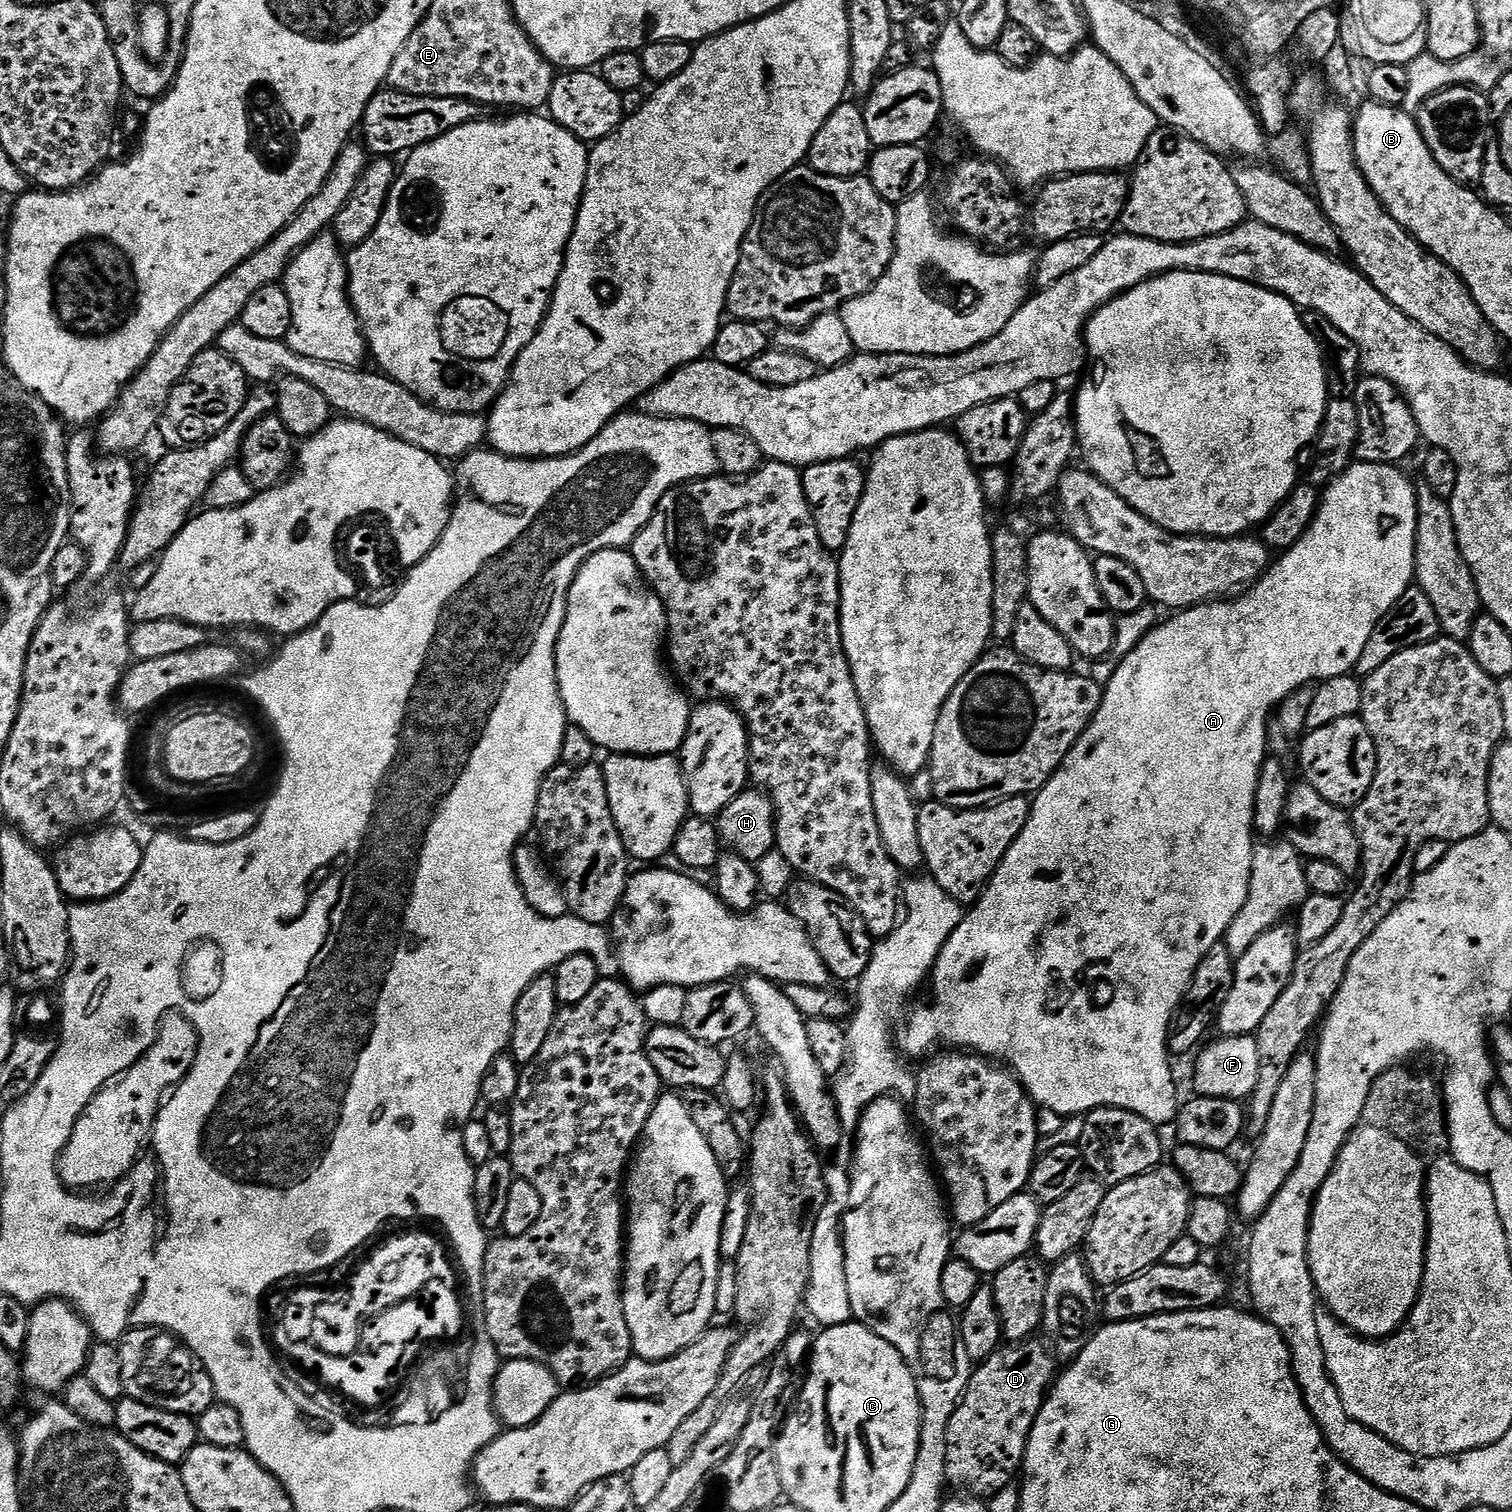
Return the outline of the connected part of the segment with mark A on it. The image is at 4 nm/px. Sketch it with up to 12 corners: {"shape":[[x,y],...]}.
{"shape":[[1418,492],[1120,661],[898,1048],[1060,1118],[1182,1099],[1267,720],[1413,587]]}

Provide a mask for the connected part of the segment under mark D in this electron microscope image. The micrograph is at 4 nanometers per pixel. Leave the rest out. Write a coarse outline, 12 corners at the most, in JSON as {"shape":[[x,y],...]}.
{"shape":[[1040,1338],[979,1361],[946,1430],[947,1483],[1017,1479],[1058,1372]]}

